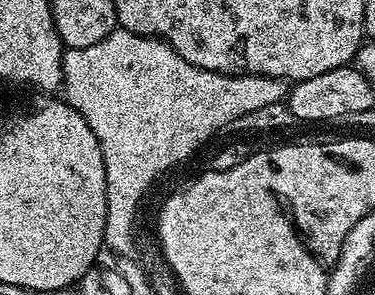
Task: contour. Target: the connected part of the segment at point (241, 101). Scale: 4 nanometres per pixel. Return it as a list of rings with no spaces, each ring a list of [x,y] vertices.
[[[116,26],[109,35],[101,38],[101,42],[95,42],[93,46],[69,48],[64,51],[61,96],[69,106],[73,106],[73,110],[77,110],[77,114],[81,114],[81,118],[85,118],[85,122],[89,122],[89,130],[93,130],[93,134],[97,134],[97,142],[101,142],[101,154],[105,158],[105,182],[107,183],[107,221],[105,222],[103,243],[108,249],[111,247],[113,251],[120,252],[123,258],[127,258],[130,257],[127,255],[131,251],[134,253],[137,248],[137,236],[134,236],[131,231],[135,228],[135,215],[139,212],[139,199],[146,194],[147,187],[162,172],[167,172],[174,164],[189,159],[206,140],[213,139],[217,134],[220,135],[229,122],[234,122],[237,118],[242,118],[245,114],[257,110],[274,109],[278,105],[278,100],[280,103],[284,99],[285,82],[279,78],[269,78],[268,76],[226,76],[220,72],[210,72],[185,62],[185,58],[181,58],[181,54],[177,54],[177,50],[173,50],[163,40],[156,40],[153,36],[138,36],[129,30]]]

